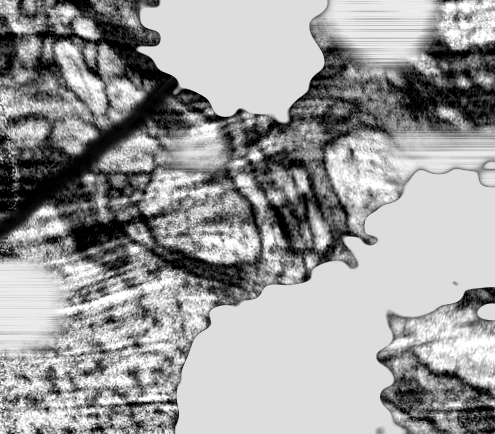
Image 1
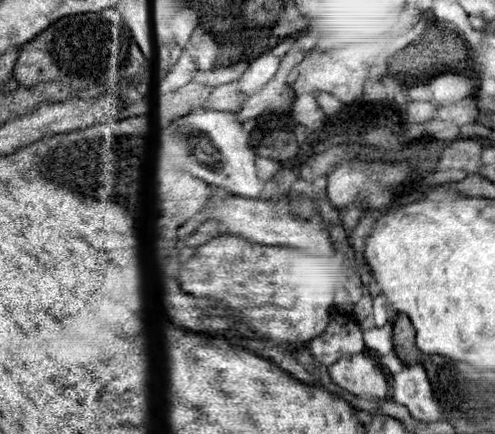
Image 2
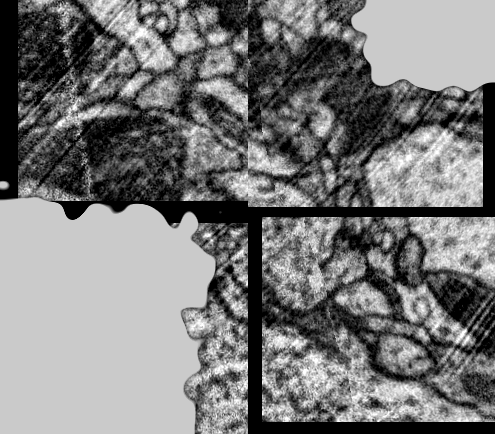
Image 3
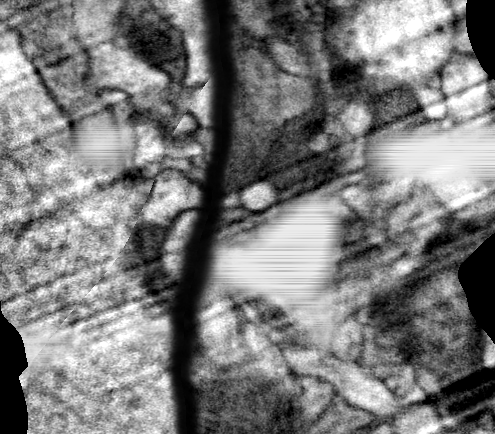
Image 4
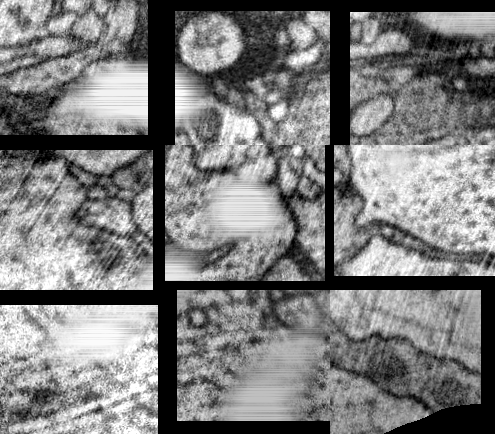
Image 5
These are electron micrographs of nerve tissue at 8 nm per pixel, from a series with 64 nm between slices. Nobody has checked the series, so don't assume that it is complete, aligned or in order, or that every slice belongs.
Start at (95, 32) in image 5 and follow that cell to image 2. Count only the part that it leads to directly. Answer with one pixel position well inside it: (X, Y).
(227, 99)

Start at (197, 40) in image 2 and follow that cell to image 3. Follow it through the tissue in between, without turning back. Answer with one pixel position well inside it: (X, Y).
(206, 14)

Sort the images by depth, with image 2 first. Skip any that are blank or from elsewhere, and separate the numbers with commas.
2, 3, 4, 1, 5

